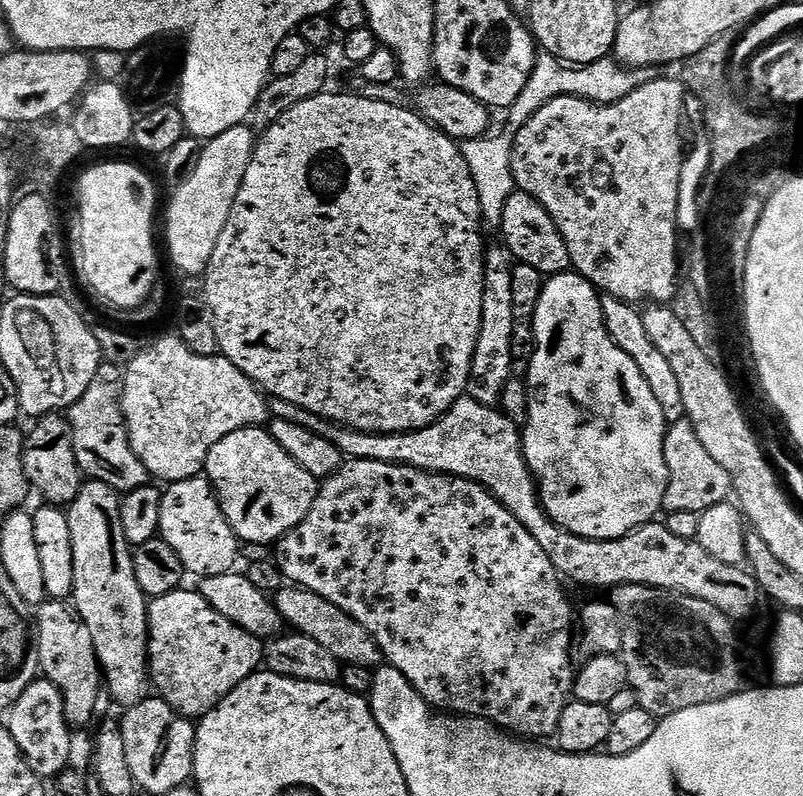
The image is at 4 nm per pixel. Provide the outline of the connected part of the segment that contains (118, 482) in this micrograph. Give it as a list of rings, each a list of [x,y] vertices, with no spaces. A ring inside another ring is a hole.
[[[101,363],[94,382],[86,386],[86,394],[67,409],[66,421],[71,432],[74,458],[87,479],[106,482],[118,493],[133,492],[149,487],[150,477],[146,466],[130,446],[128,428],[124,425],[124,411],[120,403],[124,393],[124,373],[118,365]]]

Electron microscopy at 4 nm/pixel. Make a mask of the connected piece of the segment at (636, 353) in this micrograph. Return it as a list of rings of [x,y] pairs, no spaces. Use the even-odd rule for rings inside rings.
[[[601,295],[600,305],[606,330],[612,335],[612,340],[620,347],[622,354],[630,354],[634,366],[642,370],[642,378],[646,378],[646,383],[650,386],[650,394],[654,394],[658,406],[662,406],[662,414],[669,424],[677,424],[678,421],[685,419],[678,378],[670,366],[670,361],[658,351],[658,346],[654,346],[654,342],[650,342],[650,337],[646,334],[643,311],[635,304],[628,304],[624,300],[606,295]]]

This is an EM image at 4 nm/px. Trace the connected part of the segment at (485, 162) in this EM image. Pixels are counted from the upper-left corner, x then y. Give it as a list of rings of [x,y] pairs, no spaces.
[[[537,55],[534,70],[530,74],[526,86],[522,86],[522,94],[518,94],[518,98],[506,110],[509,132],[504,132],[501,136],[495,136],[495,134],[479,136],[460,144],[460,153],[466,166],[470,166],[474,186],[478,190],[478,202],[483,223],[485,225],[492,224],[492,226],[499,225],[508,196],[514,191],[512,179],[513,134],[522,130],[522,126],[526,122],[530,122],[530,118],[534,118],[534,114],[538,114],[538,110],[542,110],[542,106],[546,102],[559,96],[577,96],[595,104],[613,104],[626,98],[626,94],[630,94],[639,84],[643,84],[645,79],[643,71],[629,68],[612,58],[605,58],[593,64],[573,66],[565,64],[557,56]]]

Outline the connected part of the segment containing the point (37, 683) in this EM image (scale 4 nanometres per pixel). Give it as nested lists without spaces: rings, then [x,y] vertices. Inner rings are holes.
[[[43,678],[29,682],[8,709],[6,719],[8,733],[14,738],[14,742],[18,742],[18,746],[24,751],[26,762],[36,771],[37,776],[55,778],[69,767],[73,733],[64,717],[64,703],[60,692],[51,682]]]

